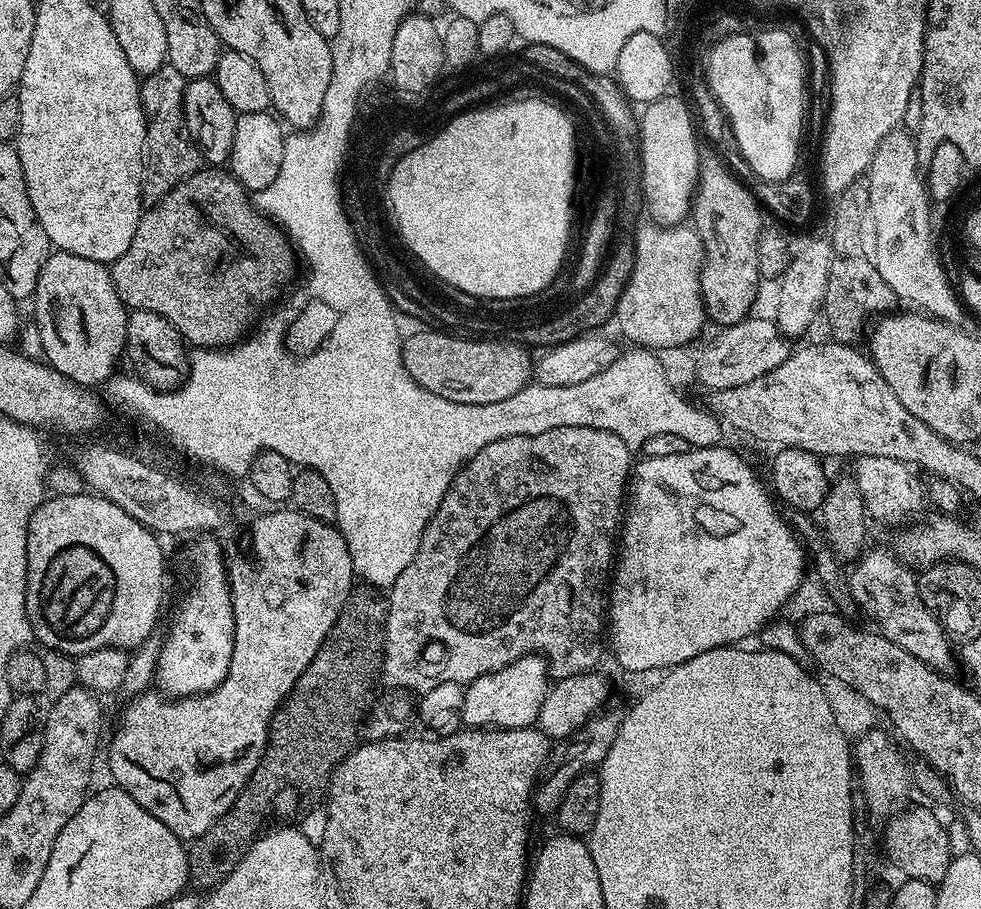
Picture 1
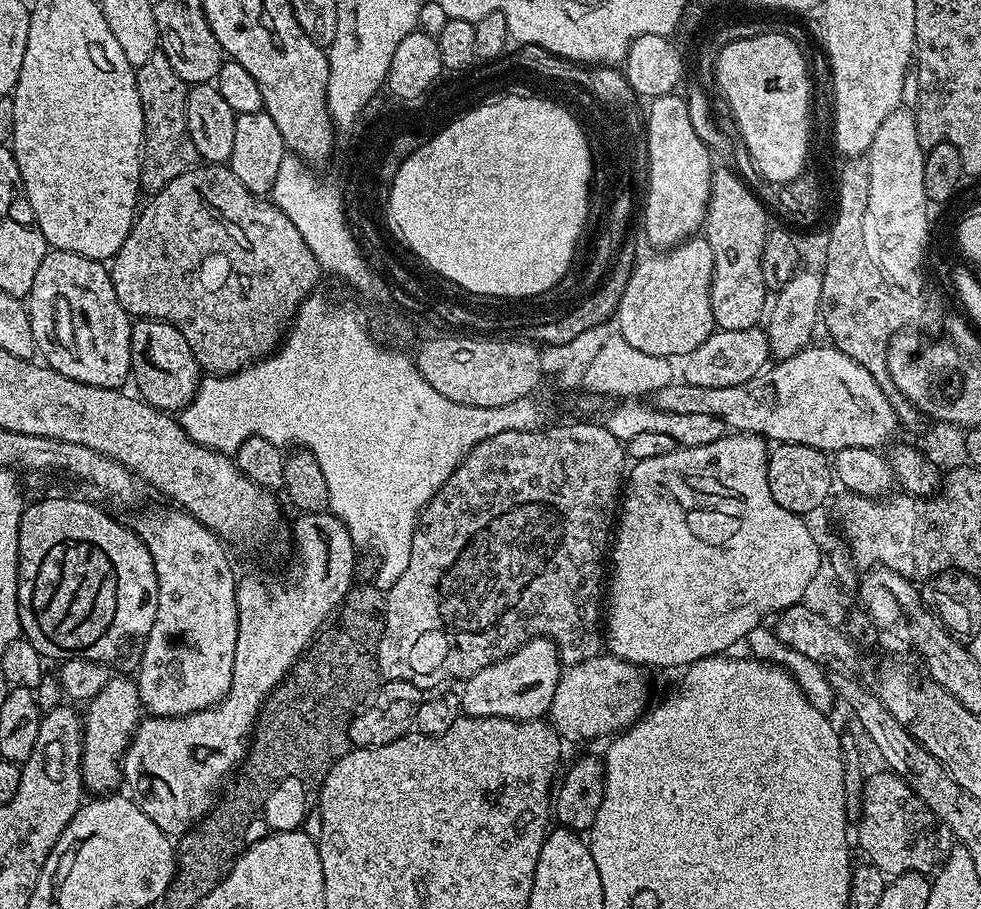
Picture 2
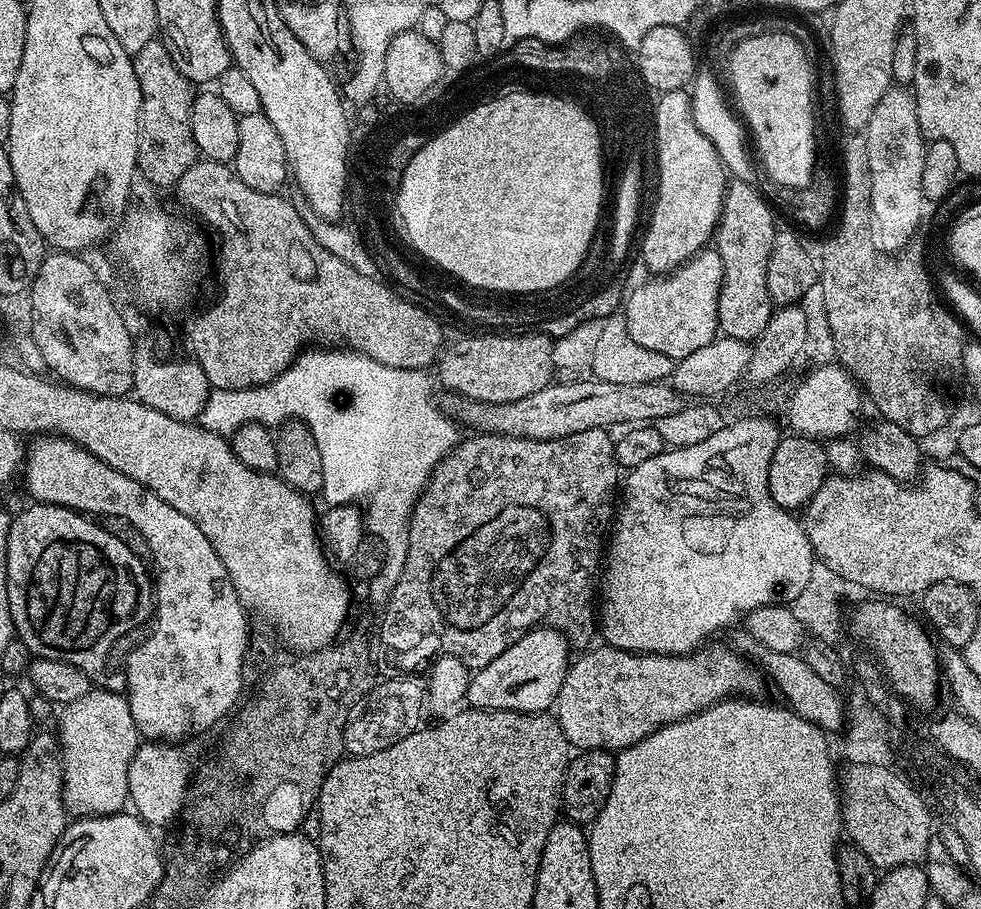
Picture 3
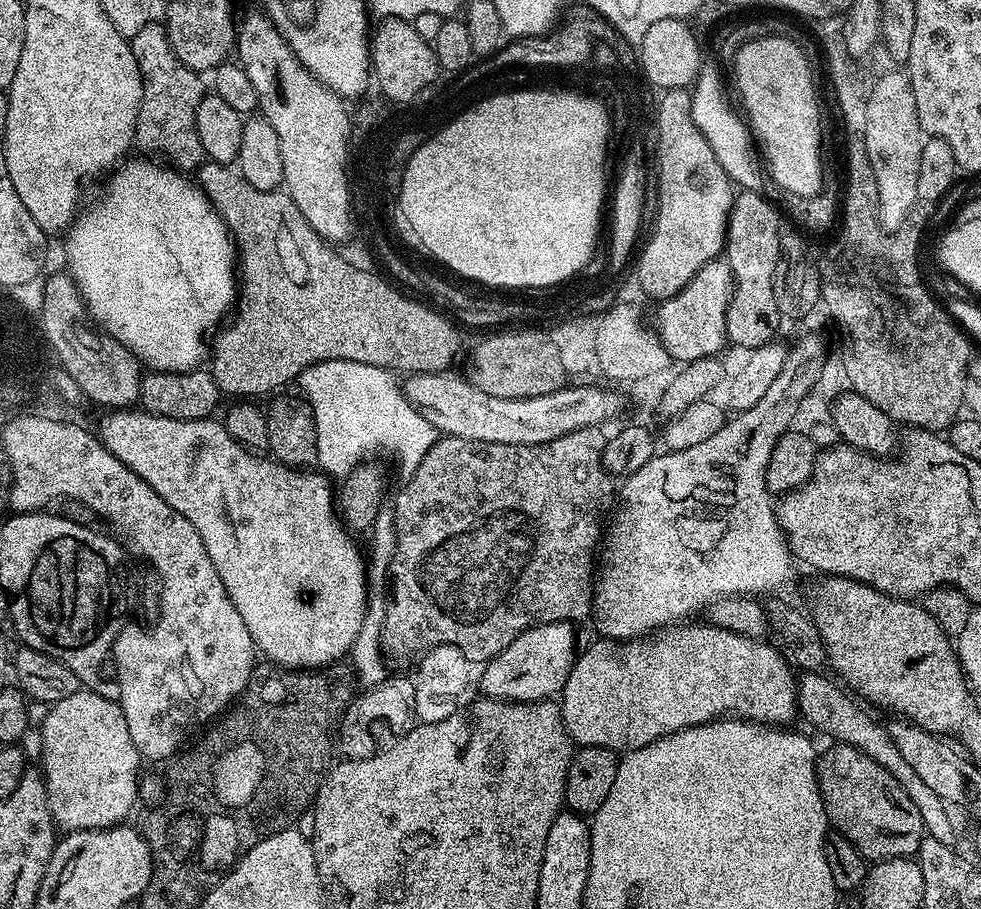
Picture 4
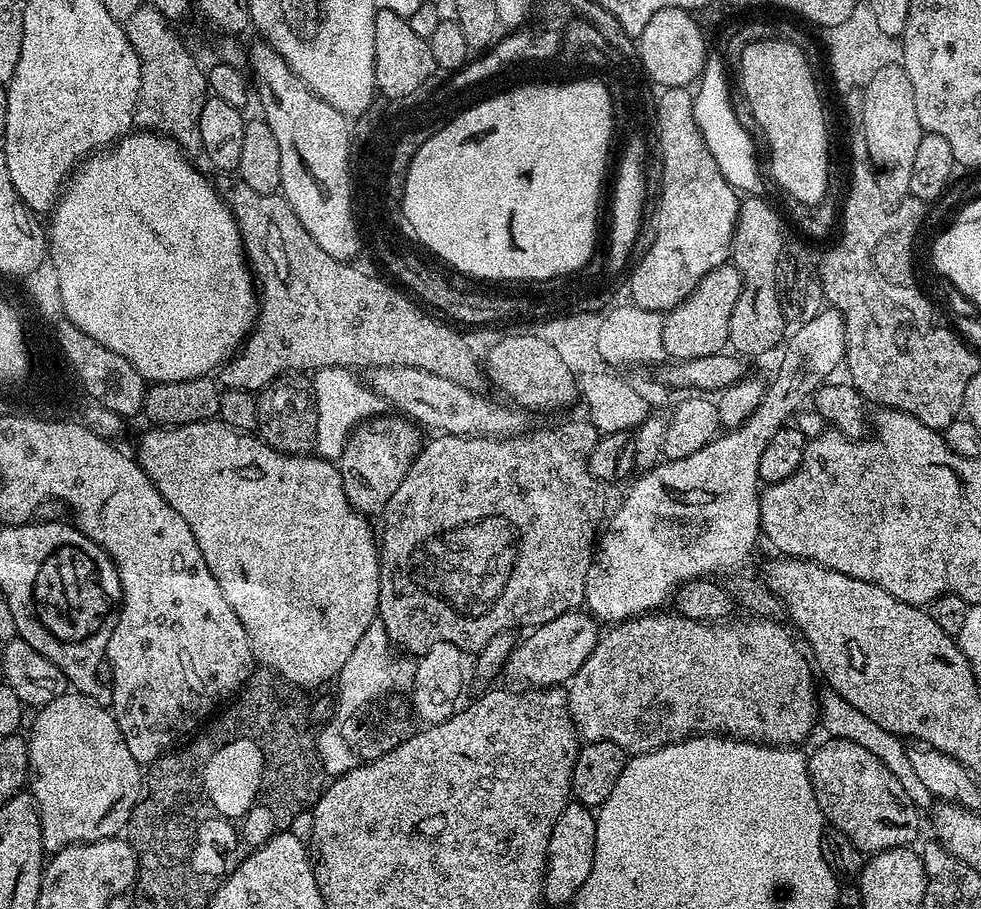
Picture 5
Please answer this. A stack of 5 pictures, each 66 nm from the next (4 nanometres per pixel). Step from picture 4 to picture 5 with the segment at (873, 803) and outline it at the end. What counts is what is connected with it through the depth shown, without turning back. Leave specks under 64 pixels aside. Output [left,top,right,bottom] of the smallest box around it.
[808,738,922,850]

